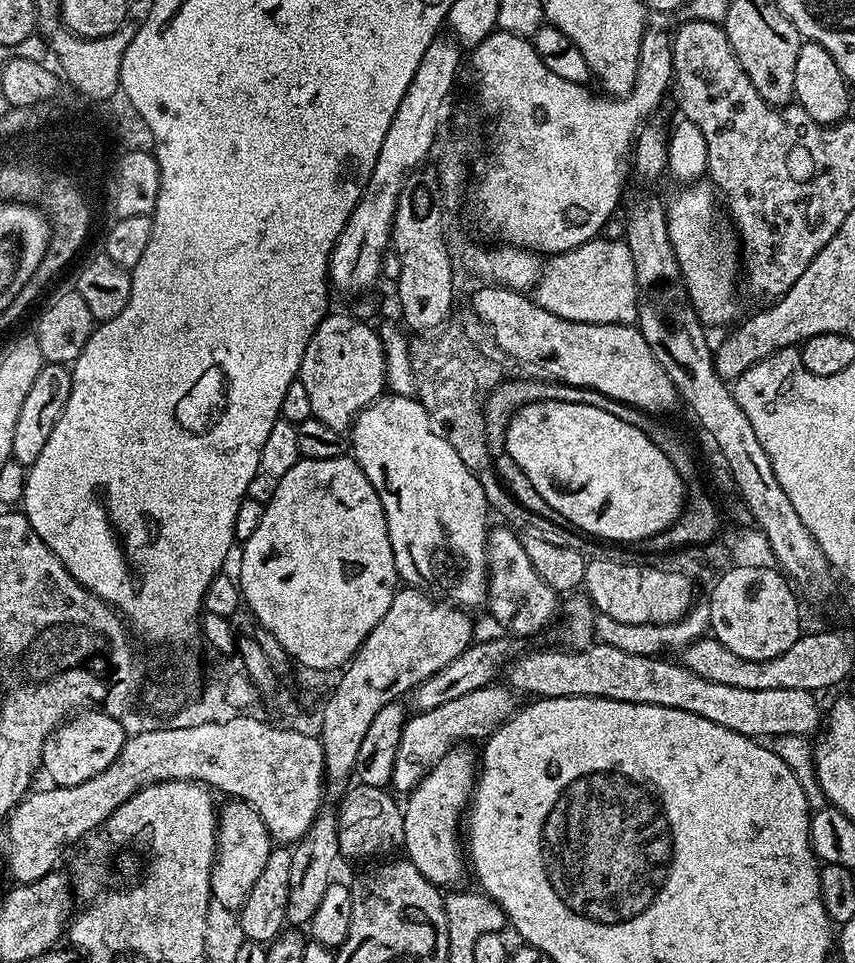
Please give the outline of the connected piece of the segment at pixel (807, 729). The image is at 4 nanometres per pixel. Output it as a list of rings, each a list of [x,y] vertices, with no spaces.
[[[599,642],[575,650],[560,648],[540,648],[525,656],[517,655],[507,665],[507,683],[517,693],[529,692],[532,698],[585,696],[686,710],[710,722],[718,722],[718,726],[726,726],[738,734],[753,738],[782,735],[808,738],[812,736],[811,732],[819,733],[822,728],[822,708],[820,712],[817,697],[806,690],[742,690],[739,686],[722,686],[722,682],[698,678],[698,674],[686,670],[679,662],[671,664],[659,655],[626,654],[615,646]]]

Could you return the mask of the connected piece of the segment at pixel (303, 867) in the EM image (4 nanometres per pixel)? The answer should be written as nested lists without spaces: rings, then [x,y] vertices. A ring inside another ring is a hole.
[[[328,806],[321,807],[316,813],[310,830],[302,839],[297,840],[291,849],[290,858],[290,894],[286,906],[286,920],[292,926],[307,925],[314,918],[314,910],[322,903],[329,884],[333,883],[332,867],[340,856],[338,830],[336,829],[337,813]],[[304,924],[304,925],[300,925]]]

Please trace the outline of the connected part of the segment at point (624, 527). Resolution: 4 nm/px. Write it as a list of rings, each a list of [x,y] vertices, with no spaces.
[[[534,401],[522,405],[503,429],[503,451],[518,462],[522,474],[534,482],[538,494],[562,514],[564,524],[601,541],[628,546],[631,540],[651,541],[667,531],[686,508],[685,486],[675,463],[630,422],[614,418],[598,406],[578,402]]]

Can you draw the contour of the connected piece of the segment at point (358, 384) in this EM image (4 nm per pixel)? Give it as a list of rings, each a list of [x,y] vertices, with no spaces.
[[[329,314],[324,317],[306,346],[306,354],[302,354],[298,377],[302,386],[306,386],[313,417],[342,433],[347,433],[351,429],[352,423],[356,421],[356,415],[363,408],[373,404],[379,396],[385,395],[387,382],[387,358],[384,356],[384,344],[377,329],[363,319],[353,316]]]

